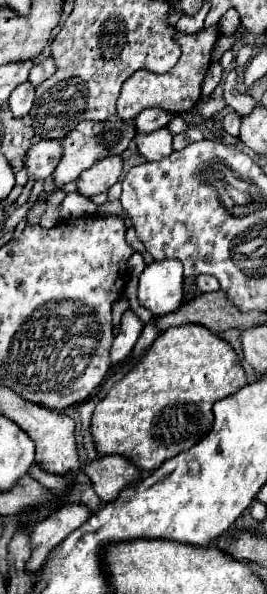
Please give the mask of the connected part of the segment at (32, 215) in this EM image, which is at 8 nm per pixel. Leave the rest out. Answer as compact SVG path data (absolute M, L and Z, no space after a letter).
M46 201L34 205L34 207L28 211L28 215L26 215L26 225L36 225L36 223L40 223L40 217L44 215L44 211L46 211Z

